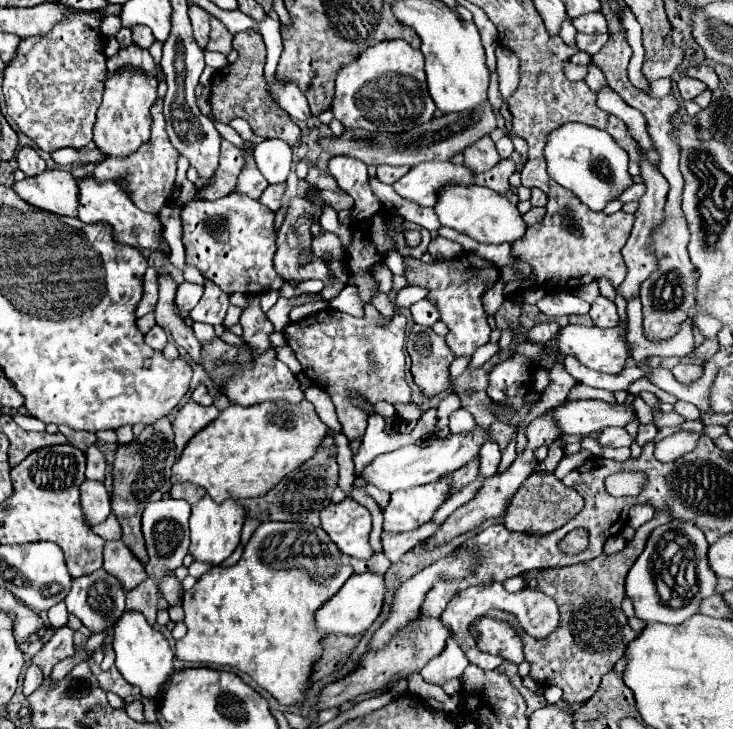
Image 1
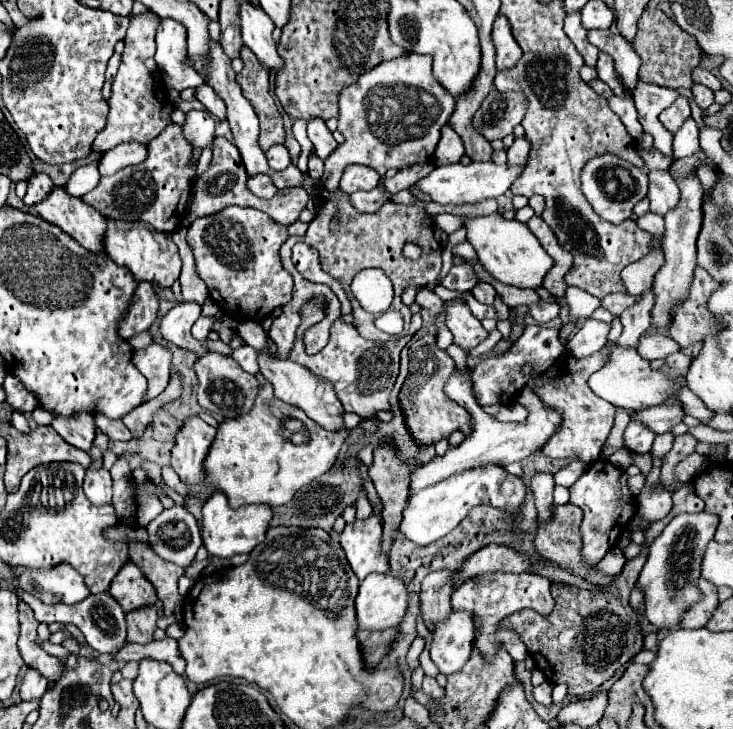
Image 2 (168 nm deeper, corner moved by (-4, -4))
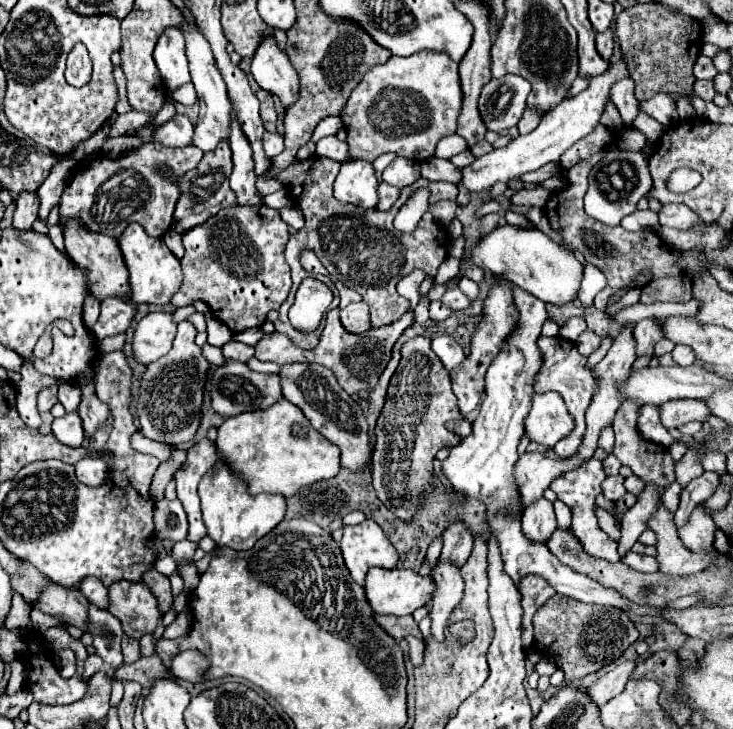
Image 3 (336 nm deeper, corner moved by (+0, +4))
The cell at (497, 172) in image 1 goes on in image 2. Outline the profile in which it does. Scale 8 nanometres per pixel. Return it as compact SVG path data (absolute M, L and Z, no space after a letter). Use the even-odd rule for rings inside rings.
M515 138L513 146L507 150L509 164L525 164L529 160L529 150L531 150L531 144L527 138Z

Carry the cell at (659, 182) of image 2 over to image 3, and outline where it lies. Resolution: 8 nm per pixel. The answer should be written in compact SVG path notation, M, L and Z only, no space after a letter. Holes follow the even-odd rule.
M661 204L657 214L661 226L673 226L679 230L687 230L699 222L699 216L685 204Z

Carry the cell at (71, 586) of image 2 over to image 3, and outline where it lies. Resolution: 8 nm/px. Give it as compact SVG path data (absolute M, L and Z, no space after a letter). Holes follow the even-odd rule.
M83 578L83 580L79 582L79 590L81 590L81 594L83 594L89 602L97 604L99 608L107 608L107 606L109 606L107 586L103 586L99 580L95 580L95 578Z

